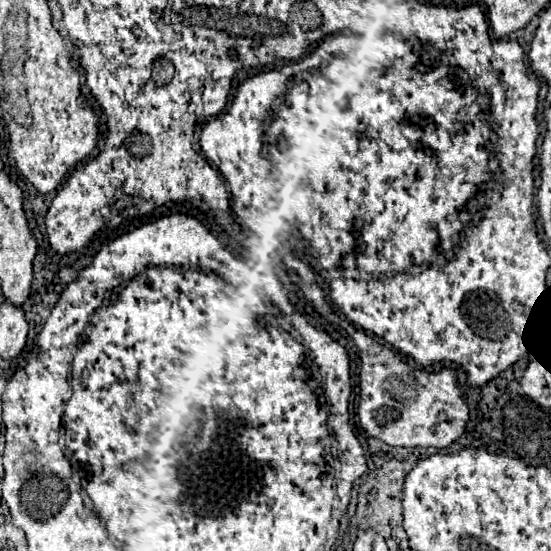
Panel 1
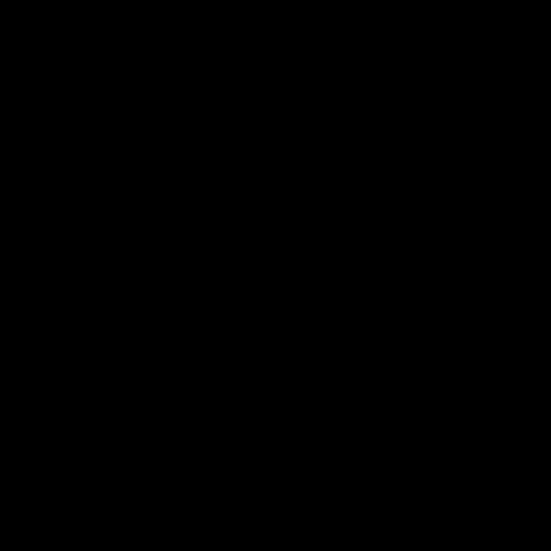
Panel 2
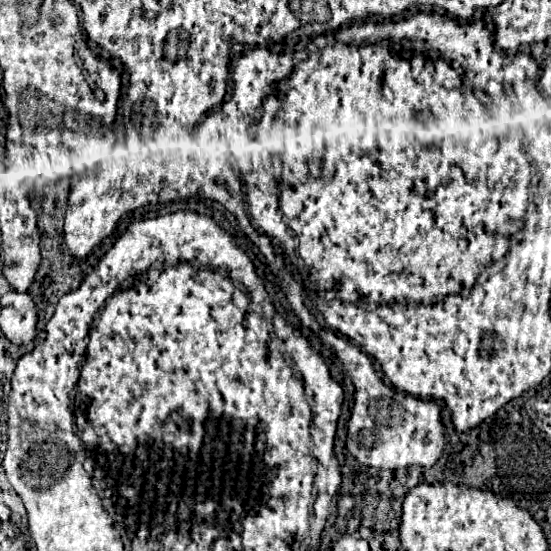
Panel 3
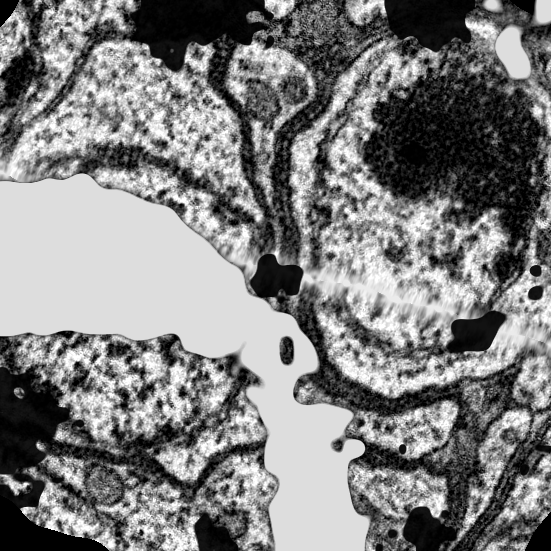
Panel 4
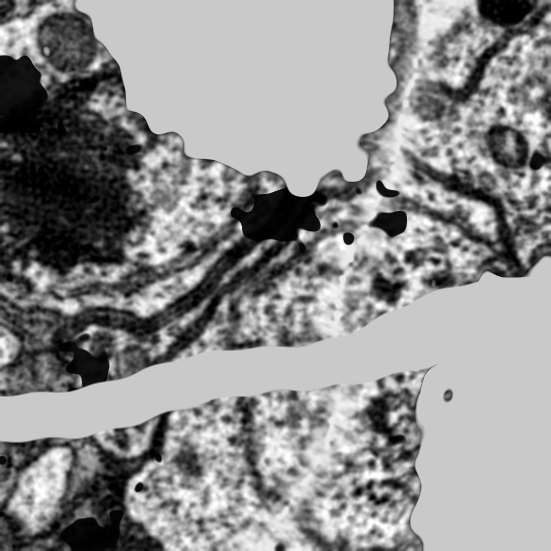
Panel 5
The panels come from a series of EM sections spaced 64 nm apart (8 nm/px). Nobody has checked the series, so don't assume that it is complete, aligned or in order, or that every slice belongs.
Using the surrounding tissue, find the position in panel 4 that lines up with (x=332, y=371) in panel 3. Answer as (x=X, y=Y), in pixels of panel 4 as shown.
(x=278, y=165)

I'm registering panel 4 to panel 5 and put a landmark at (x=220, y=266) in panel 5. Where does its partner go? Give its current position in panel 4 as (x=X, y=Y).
(x=296, y=234)

